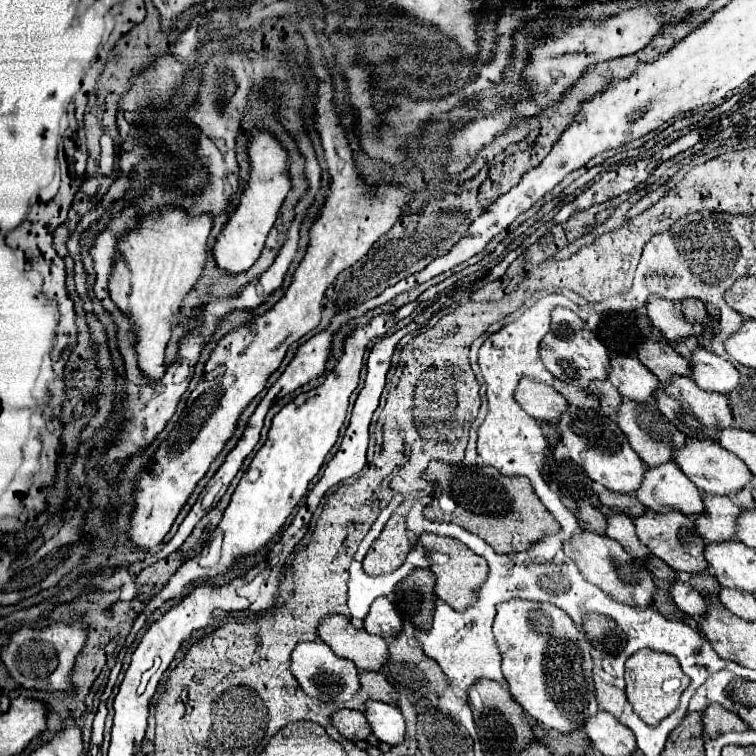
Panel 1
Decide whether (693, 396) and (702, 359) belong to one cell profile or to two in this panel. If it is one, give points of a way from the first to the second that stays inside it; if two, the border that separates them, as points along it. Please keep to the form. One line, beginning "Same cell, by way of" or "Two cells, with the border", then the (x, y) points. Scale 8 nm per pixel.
Two cells, with the border (692, 378), (697, 387), (700, 387), (703, 391), (721, 393), (721, 395), (727, 396)

